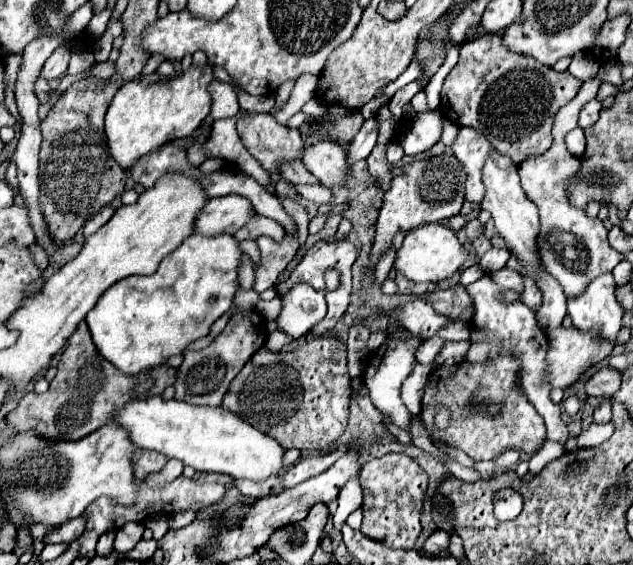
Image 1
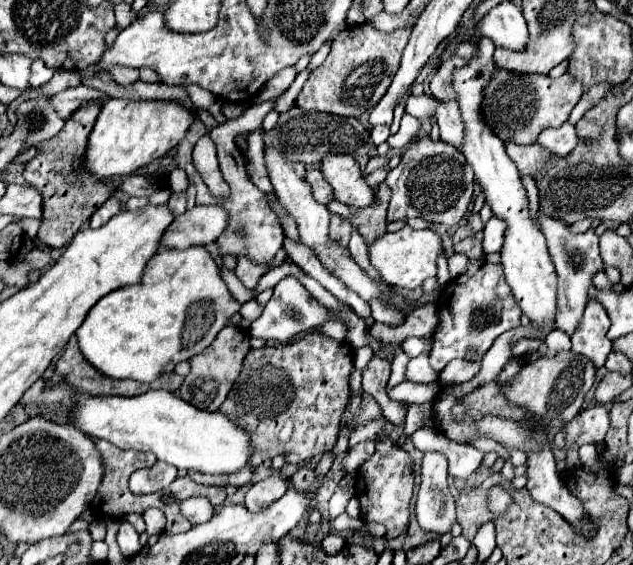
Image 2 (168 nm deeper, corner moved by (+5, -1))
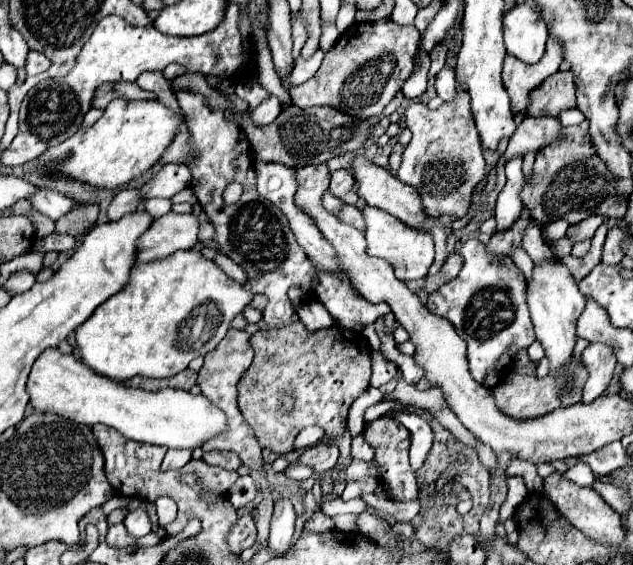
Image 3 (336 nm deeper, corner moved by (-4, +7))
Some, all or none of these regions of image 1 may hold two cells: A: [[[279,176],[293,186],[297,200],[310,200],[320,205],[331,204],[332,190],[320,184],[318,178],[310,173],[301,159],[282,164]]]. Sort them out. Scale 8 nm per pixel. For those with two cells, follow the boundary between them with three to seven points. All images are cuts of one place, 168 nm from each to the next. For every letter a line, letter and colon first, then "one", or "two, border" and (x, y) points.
A: two, border (319, 183), (305, 184), (292, 185)

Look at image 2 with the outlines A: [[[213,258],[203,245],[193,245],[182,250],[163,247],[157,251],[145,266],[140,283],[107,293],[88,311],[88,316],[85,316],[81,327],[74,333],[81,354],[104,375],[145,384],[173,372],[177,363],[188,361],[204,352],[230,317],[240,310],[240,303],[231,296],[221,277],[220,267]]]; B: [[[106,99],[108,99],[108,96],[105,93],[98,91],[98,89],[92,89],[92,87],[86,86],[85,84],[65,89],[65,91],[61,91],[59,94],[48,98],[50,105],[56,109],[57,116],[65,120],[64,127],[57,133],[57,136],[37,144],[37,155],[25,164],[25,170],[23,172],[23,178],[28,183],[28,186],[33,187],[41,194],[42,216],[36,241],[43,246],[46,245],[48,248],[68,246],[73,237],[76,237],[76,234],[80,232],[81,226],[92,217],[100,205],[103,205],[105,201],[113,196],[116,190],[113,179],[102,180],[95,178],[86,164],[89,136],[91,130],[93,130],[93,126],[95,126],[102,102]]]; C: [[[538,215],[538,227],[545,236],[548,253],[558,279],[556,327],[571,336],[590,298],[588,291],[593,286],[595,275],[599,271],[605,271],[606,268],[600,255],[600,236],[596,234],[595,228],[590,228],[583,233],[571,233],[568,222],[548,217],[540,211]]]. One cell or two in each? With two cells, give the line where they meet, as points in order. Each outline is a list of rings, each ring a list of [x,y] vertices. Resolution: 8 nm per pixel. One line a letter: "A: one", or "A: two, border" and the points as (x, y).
A: one
B: two, border (101, 102), (97, 99), (89, 100), (81, 104), (65, 120)
C: one

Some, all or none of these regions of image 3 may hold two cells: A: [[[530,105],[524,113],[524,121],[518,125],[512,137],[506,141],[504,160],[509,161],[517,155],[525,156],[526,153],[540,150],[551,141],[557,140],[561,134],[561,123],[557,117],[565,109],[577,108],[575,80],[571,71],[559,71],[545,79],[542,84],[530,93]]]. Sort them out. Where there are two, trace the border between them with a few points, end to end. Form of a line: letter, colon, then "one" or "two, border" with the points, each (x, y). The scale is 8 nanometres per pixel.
A: two, border (525, 116), (551, 115), (556, 117)

